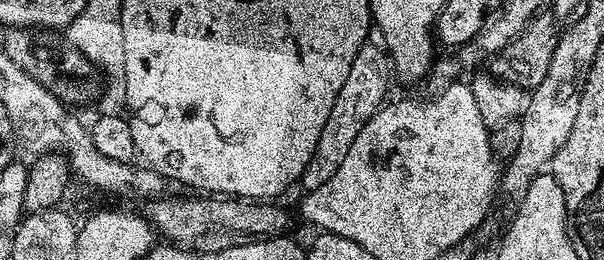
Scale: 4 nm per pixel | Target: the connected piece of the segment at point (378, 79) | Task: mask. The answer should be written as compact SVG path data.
M368 43L359 48L357 59L353 59L353 67L349 67L345 87L341 87L333 103L333 111L329 111L329 119L325 119L325 131L321 131L313 159L309 159L303 172L301 185L304 190L316 189L321 187L321 183L333 179L333 171L337 171L345 155L349 155L349 147L353 147L353 139L357 139L361 127L365 127L368 119L388 100L387 84L393 81L393 66L386 49L375 45Z

